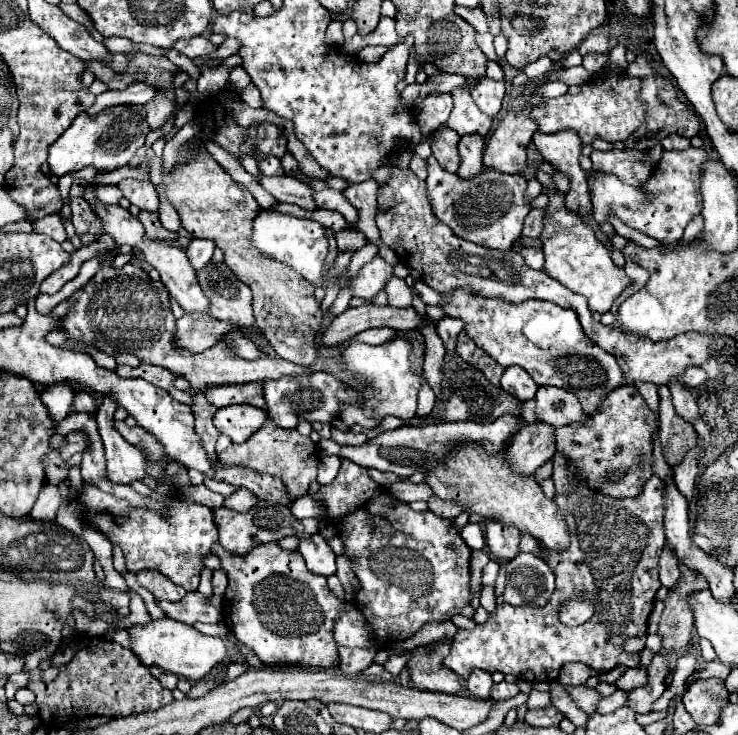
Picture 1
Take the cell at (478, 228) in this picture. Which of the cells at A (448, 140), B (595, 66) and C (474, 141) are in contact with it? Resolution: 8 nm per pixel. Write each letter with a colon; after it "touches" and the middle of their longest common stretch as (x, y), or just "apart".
A: touches (442, 166)
B: apart
C: touches (468, 178)

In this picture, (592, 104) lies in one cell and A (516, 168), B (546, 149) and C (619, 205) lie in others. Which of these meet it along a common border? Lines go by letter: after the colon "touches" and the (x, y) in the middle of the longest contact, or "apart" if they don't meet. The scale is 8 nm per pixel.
A: touches (530, 112)
B: touches (562, 130)
C: apart

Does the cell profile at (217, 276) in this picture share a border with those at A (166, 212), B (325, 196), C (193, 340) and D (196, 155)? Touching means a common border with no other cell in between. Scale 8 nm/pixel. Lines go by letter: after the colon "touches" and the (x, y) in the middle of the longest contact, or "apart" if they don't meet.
A: apart
B: apart
C: touches (222, 320)
D: touches (247, 286)

